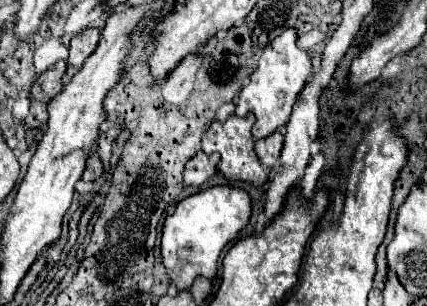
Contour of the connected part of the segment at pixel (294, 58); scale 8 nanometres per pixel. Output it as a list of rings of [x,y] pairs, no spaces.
[[[286,29],[280,37],[272,39],[264,47],[260,61],[258,61],[258,69],[250,75],[250,83],[240,91],[240,99],[238,99],[238,105],[234,111],[234,115],[238,115],[238,117],[246,117],[246,113],[256,115],[256,123],[252,127],[254,141],[268,137],[278,127],[288,123],[292,107],[294,107],[302,87],[306,85],[310,73],[312,73],[310,55],[296,47],[296,29]]]

